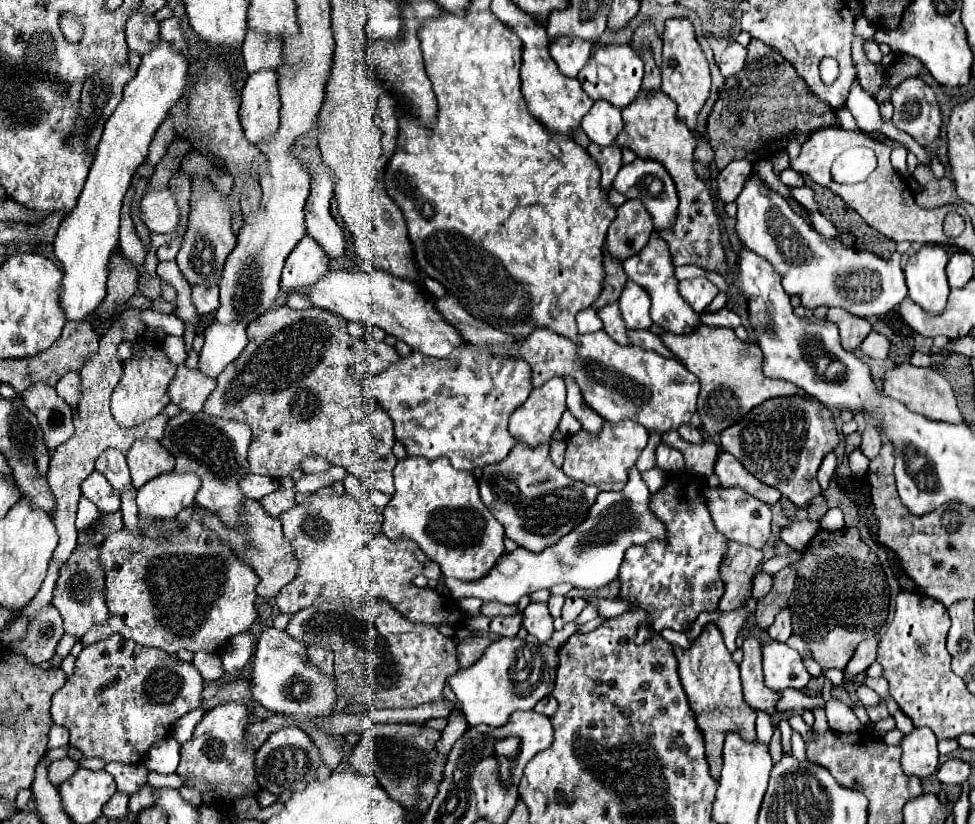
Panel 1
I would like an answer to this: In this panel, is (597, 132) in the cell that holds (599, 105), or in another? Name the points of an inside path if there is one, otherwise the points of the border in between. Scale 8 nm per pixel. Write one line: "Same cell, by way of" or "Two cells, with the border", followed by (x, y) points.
Same cell, by way of (600, 118)

